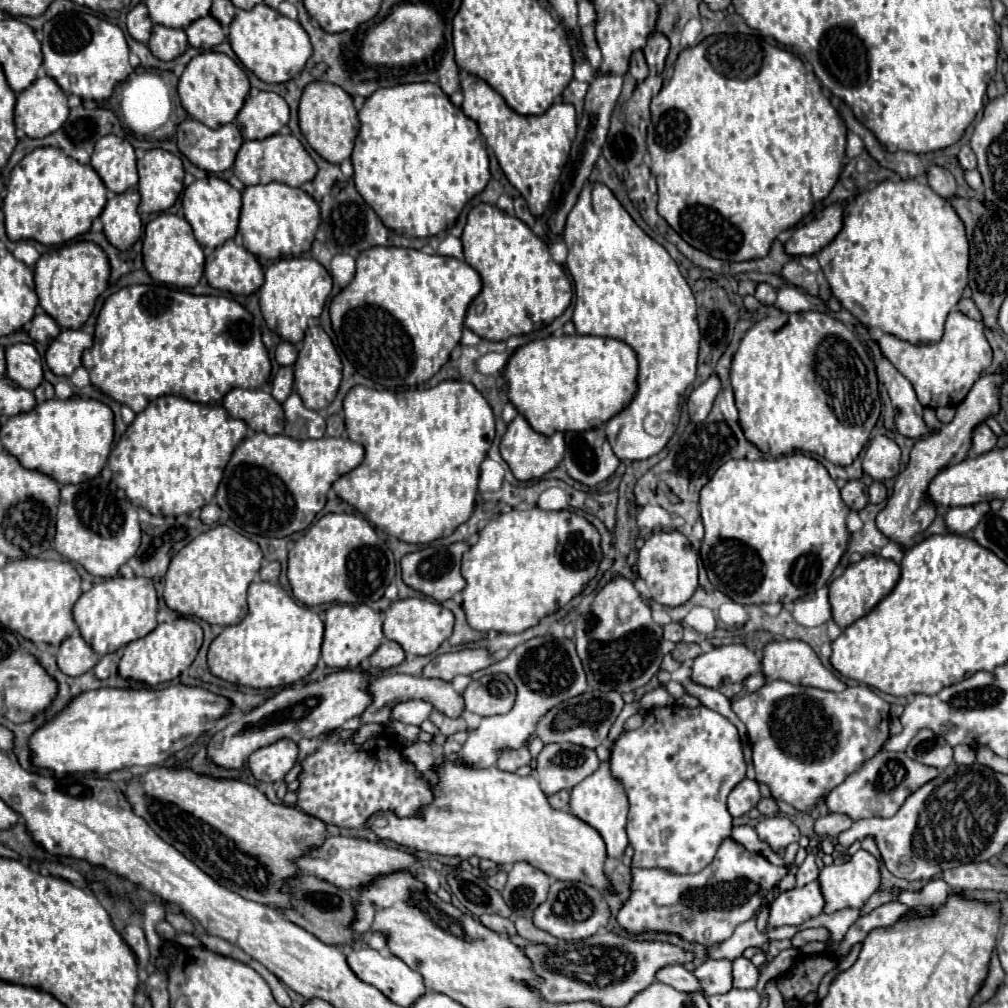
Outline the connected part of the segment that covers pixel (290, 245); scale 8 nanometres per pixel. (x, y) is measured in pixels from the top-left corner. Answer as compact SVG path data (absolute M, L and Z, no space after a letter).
M266 183L246 187L242 193L242 215L238 231L244 237L244 247L262 259L298 257L310 251L314 235L320 225L320 207L306 191L284 185Z

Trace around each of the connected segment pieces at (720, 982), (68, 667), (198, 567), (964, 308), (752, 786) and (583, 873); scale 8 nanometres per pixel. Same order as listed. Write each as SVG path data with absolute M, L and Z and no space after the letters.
M728 959L704 961L694 969L694 977L700 981L704 997L712 997L716 993L724 993L732 989L732 963Z
M80 633L70 635L56 655L58 667L66 675L84 675L98 663L98 655L92 651L92 647L82 639Z
M226 525L212 527L172 557L164 577L164 601L176 613L198 617L210 625L238 625L248 613L246 591L260 565L262 549L258 543Z
M960 299L958 309L960 309L964 315L968 315L970 319L982 321L982 315L980 315L980 311L978 311L978 307L976 307L976 303L974 303L972 299Z
M744 779L728 795L728 811L730 811L732 817L742 817L752 807L756 807L758 801L760 801L758 783L752 781L752 779Z
M444 759L442 765L432 765L432 771L438 775L438 783L430 783L432 789L432 803L418 809L412 817L398 817L394 811L378 811L368 817L368 829L374 831L380 839L390 839L402 847L414 849L414 851L426 851L434 855L444 857L480 857L480 859L492 859L496 863L530 863L532 867L544 871L546 875L552 875L560 881L582 881L594 887L604 889L608 883L608 877L604 873L604 861L606 861L606 847L598 831L588 827L584 821L576 819L568 811L554 811L544 791L538 785L538 779L534 775L520 777L516 773L502 771L498 767L472 767L472 765L460 765L454 759Z

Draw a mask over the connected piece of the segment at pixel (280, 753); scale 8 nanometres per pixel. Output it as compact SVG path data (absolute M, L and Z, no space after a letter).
M280 739L268 747L254 751L248 759L250 771L260 781L280 781L298 761L298 745L292 739Z

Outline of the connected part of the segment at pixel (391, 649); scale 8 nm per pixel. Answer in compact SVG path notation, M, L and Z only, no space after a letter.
M384 641L374 655L370 657L370 665L376 669L394 669L404 661L404 649L396 641Z

